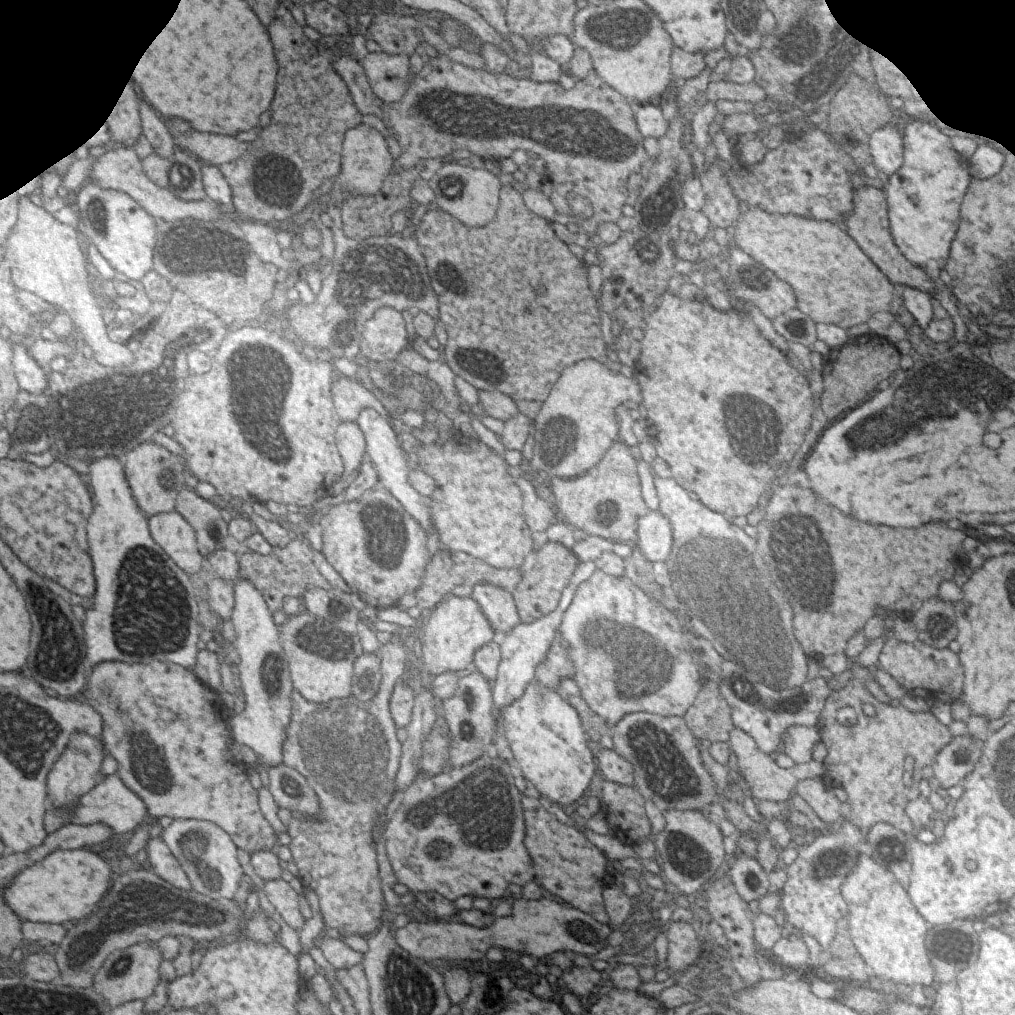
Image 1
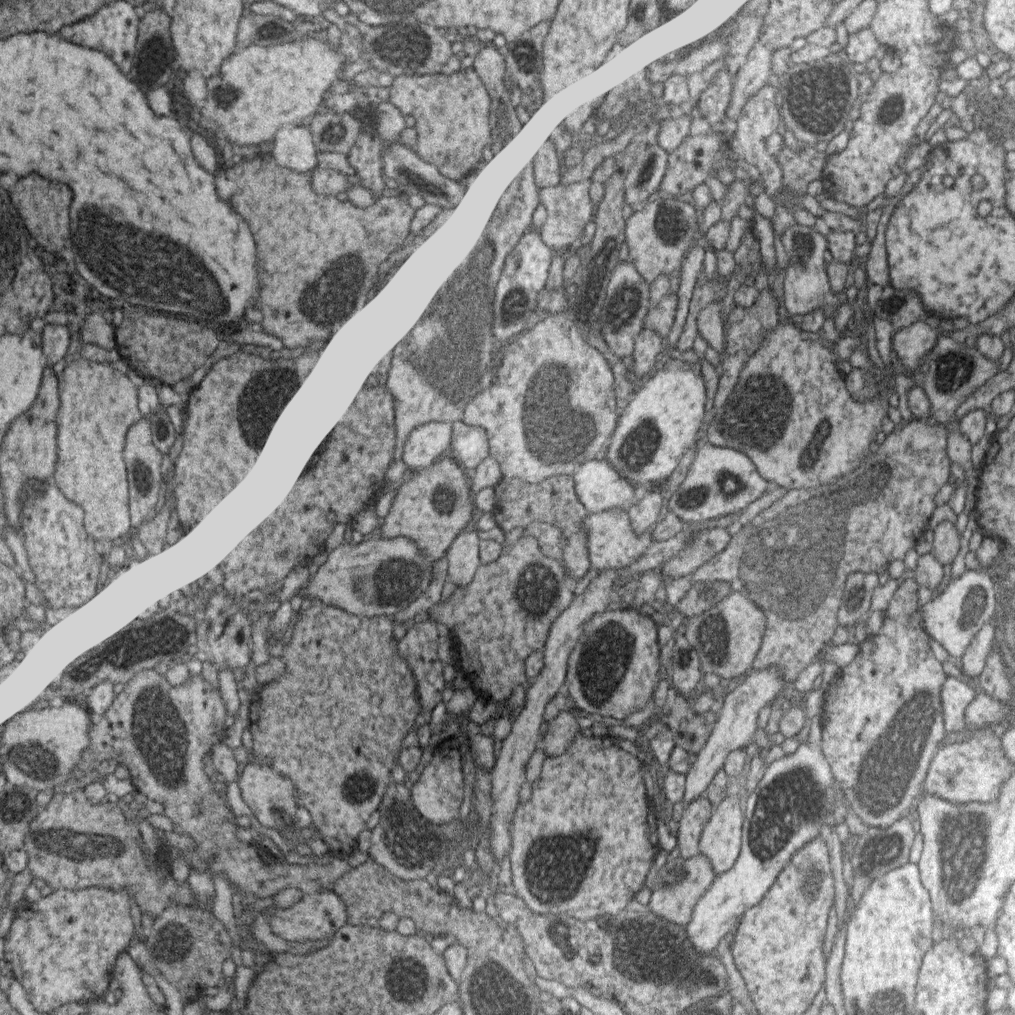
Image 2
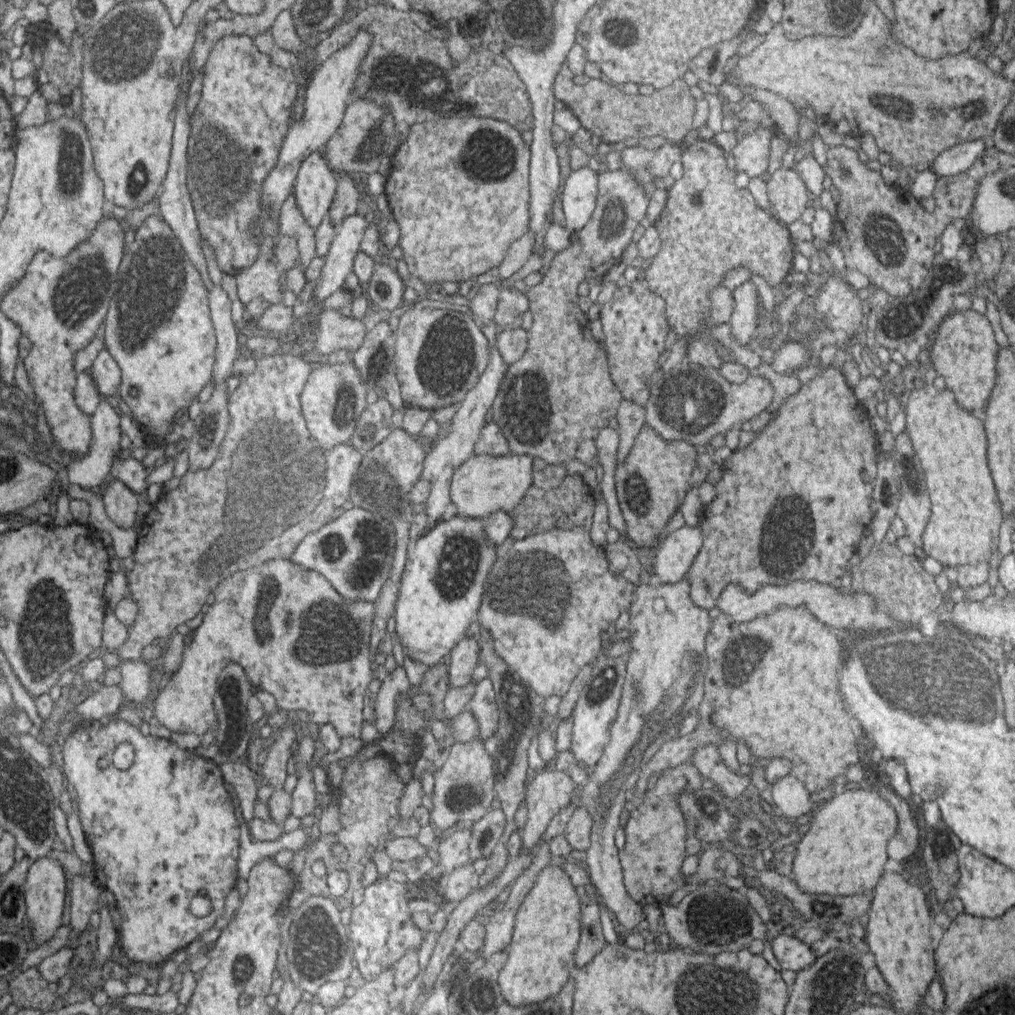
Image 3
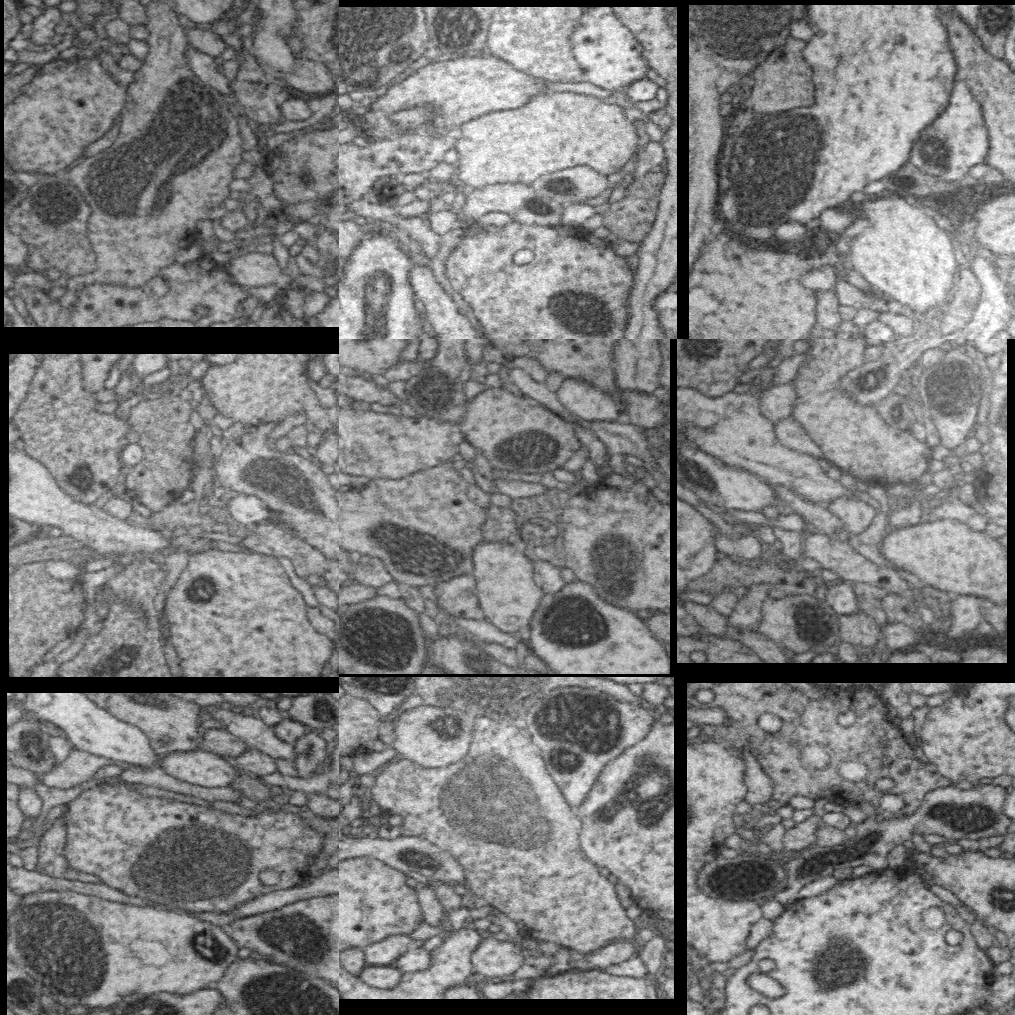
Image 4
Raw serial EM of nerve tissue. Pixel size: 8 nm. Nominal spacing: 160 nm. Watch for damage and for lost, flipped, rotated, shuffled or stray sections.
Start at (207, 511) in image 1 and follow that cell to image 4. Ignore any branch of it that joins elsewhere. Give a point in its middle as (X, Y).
(219, 741)

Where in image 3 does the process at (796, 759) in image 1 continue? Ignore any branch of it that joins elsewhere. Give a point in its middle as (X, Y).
(668, 635)

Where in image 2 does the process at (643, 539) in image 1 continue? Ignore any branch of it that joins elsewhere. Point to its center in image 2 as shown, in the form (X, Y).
(426, 445)

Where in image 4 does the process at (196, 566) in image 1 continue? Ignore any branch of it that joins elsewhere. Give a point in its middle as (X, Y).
(196, 767)

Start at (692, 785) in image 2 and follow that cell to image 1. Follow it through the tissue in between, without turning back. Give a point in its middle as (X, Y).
(264, 666)

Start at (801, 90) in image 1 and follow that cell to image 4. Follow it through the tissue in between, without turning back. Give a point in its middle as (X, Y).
(376, 26)

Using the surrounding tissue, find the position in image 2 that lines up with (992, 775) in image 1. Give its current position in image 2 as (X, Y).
(414, 8)

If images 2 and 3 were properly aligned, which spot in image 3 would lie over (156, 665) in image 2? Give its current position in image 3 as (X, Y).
(895, 297)

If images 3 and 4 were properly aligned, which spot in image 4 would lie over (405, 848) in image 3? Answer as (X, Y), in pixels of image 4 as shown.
(886, 718)

